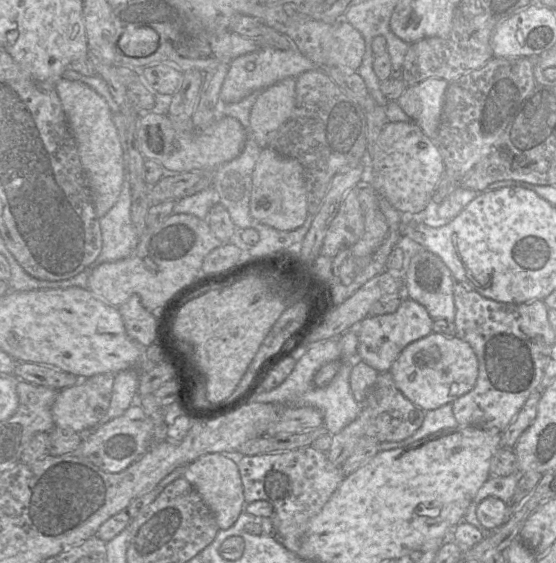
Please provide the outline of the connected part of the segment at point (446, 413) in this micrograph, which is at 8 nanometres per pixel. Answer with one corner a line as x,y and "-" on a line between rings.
448,403
435,410
426,411
421,427
412,436
399,442
381,442
379,450
389,451
402,448
442,430
458,426
459,424
454,417
452,403

